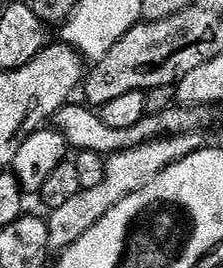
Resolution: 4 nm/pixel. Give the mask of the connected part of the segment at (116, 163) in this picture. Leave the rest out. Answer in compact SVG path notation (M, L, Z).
M199 131L178 133L172 137L166 136L162 139L146 141L132 149L123 149L120 153L110 154L106 158L107 166L103 169L103 178L96 185L88 184L80 189L77 195L73 195L73 199L69 199L69 203L50 210L49 216L46 218L49 231L48 250L67 249L77 239L81 239L81 235L85 235L85 231L89 231L89 227L93 227L93 223L97 223L97 219L101 219L113 207L117 207L117 203L121 203L121 199L133 195L133 191L141 191L141 187L145 187L145 183L157 179L157 175L161 175L161 171L165 171L165 167L204 148L203 135Z

